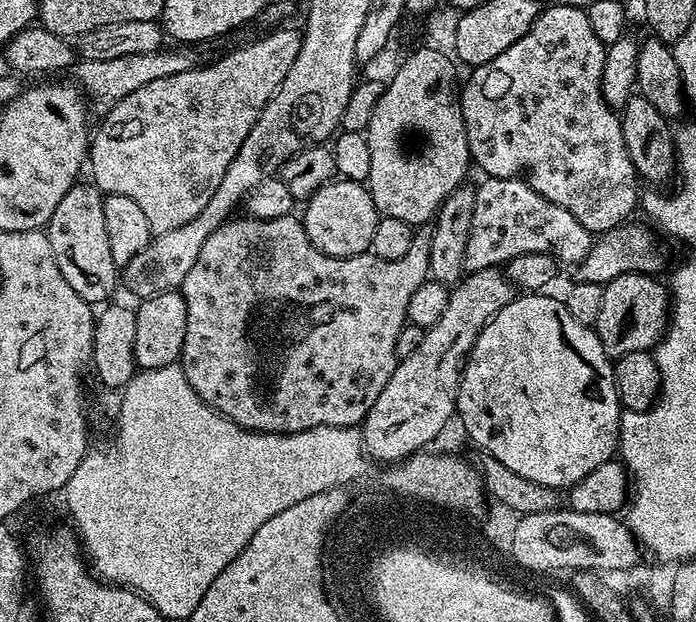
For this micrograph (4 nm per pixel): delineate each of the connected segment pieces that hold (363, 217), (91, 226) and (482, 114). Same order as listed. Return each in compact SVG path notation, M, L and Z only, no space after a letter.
M343 178L323 184L303 205L304 229L310 242L327 256L362 256L374 242L374 226L381 215L374 206L374 198L364 184Z
M91 182L73 184L49 218L46 235L50 250L54 250L54 262L58 262L58 270L62 270L62 278L70 282L74 294L90 305L103 305L111 297L108 295L115 290L116 284L118 288L118 265L114 262L114 254L110 254L110 234L106 234L101 189Z
M571 2L545 7L510 50L502 50L498 58L490 58L490 62L467 73L468 81L463 81L458 96L471 163L475 167L477 164L488 178L524 180L542 198L570 210L593 234L617 228L638 208L638 177L622 136L621 117L602 98L605 47L594 34L584 8L576 8Z

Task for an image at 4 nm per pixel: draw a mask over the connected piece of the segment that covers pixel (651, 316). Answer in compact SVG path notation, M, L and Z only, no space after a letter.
M642 272L622 274L604 285L602 294L602 311L599 312L595 322L596 336L602 342L606 354L610 358L630 354L631 352L647 352L655 349L664 335L670 319L670 292L667 287L659 284L657 277Z

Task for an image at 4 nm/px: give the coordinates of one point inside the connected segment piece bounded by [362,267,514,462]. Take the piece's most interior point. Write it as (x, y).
(415, 405)

